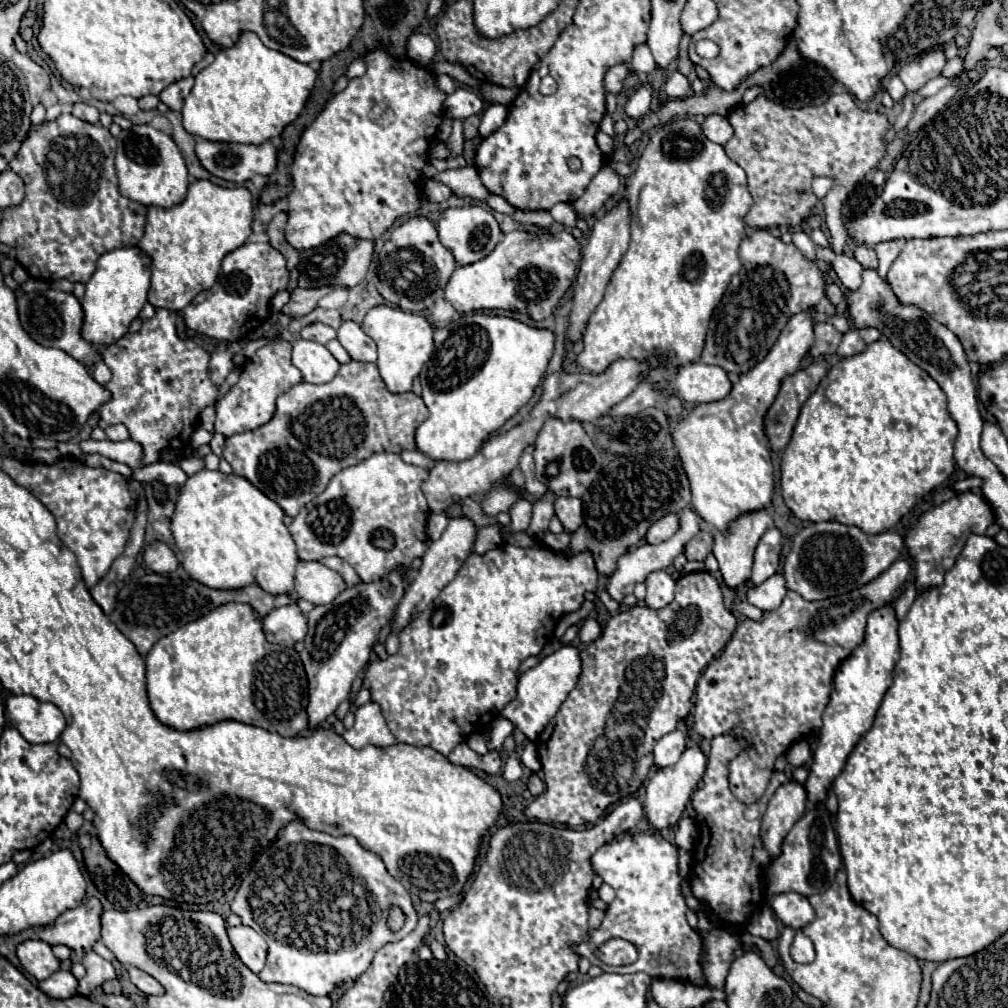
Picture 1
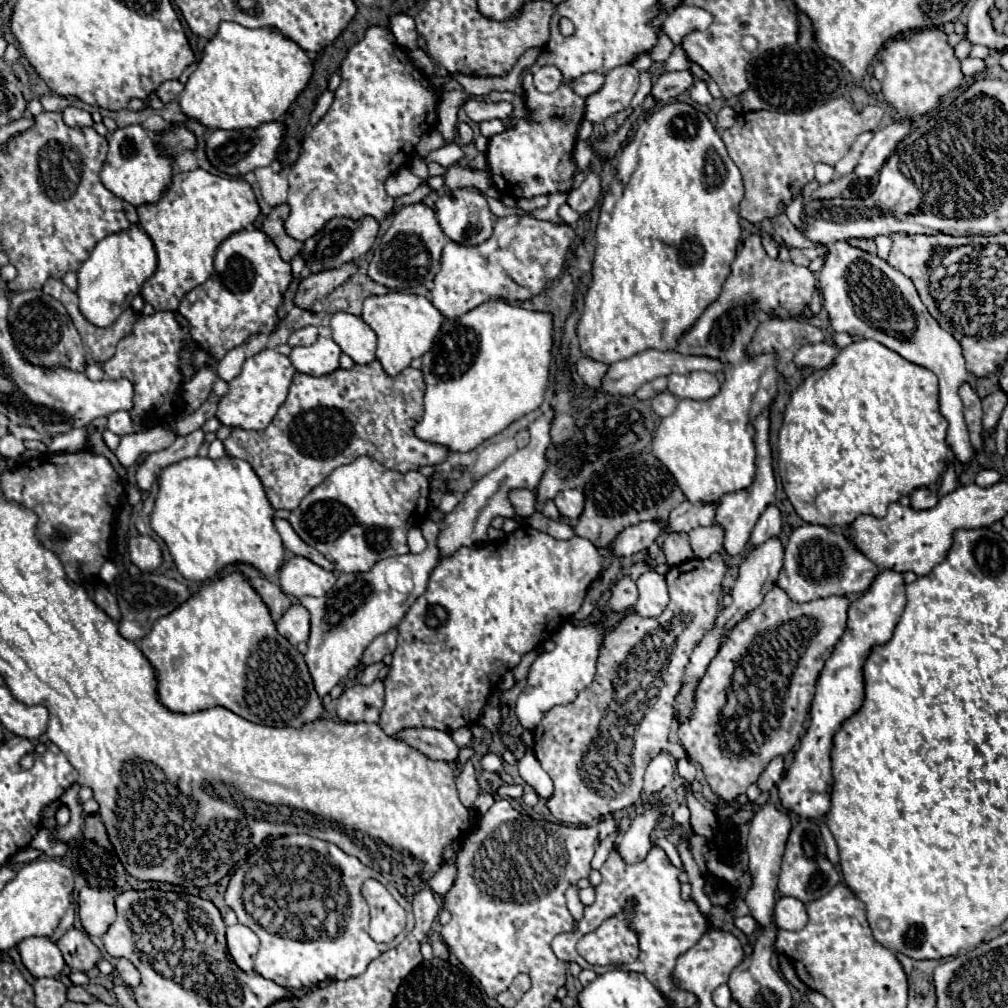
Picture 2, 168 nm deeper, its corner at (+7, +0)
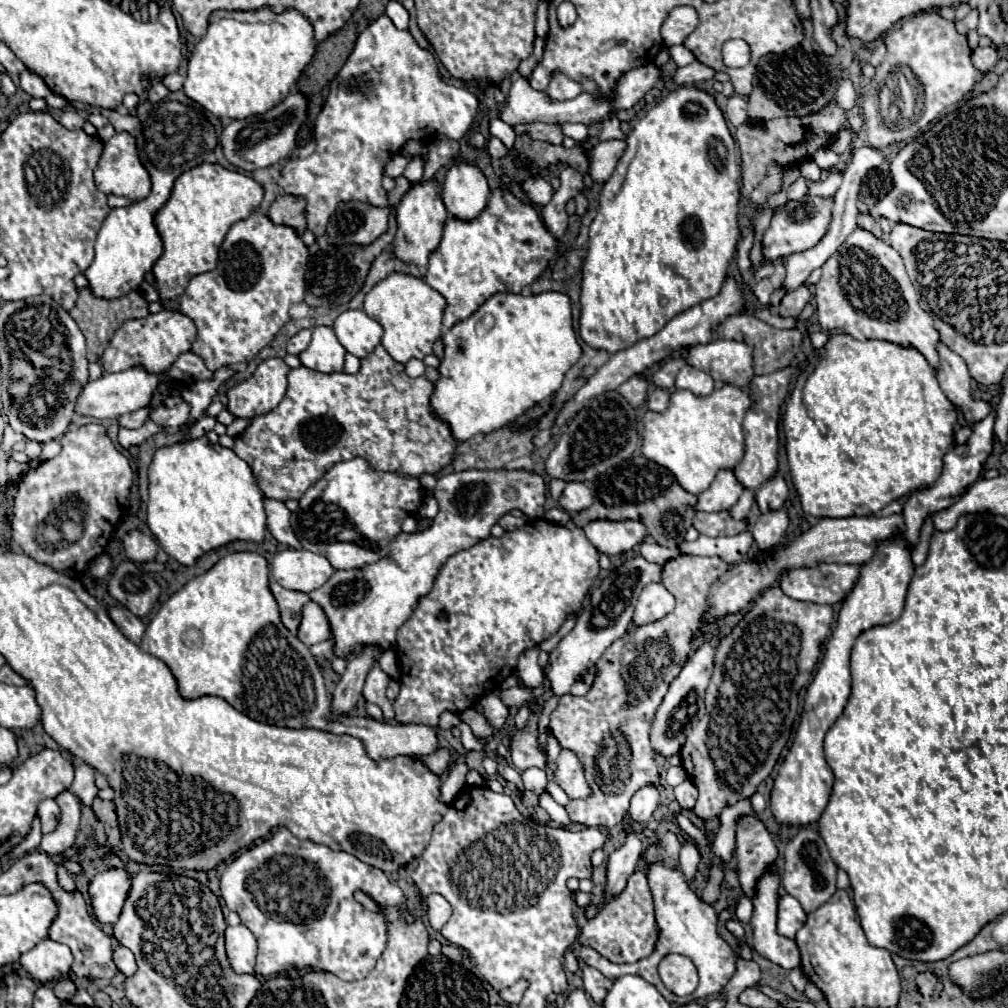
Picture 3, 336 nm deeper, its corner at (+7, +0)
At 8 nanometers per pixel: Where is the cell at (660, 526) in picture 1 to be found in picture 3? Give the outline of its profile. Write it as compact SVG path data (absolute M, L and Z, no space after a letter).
M591 521L583 531L595 549L605 555L627 553L649 535L641 521Z

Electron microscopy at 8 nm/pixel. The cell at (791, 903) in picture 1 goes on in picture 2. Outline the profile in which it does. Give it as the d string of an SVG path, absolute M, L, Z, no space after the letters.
M781 897L775 903L775 925L787 931L799 931L807 923L805 905L795 897Z

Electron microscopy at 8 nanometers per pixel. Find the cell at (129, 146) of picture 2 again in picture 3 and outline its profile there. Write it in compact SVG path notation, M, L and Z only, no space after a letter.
M115 133L103 147L103 155L95 167L95 185L107 195L121 195L131 201L141 201L151 193L151 177L141 165L135 137L131 133Z

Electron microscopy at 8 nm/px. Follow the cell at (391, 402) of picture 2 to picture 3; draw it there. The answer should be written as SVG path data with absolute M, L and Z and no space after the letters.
M379 345L375 351L361 359L361 369L355 375L347 373L317 373L307 367L291 369L287 375L287 393L277 409L267 415L255 417L251 425L235 437L233 451L241 457L257 477L257 483L267 499L299 501L301 495L317 483L333 465L349 461L353 457L367 459L377 471L393 471L409 477L421 477L423 473L439 473L453 461L455 439L449 427L435 417L429 417L429 397L433 383L421 375L411 379L405 373L405 365L393 361L389 353Z

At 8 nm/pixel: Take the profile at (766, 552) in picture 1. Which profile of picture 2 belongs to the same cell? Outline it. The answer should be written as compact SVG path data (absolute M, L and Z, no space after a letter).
M769 505L765 513L761 513L761 517L757 519L757 525L751 533L751 543L753 547L757 547L769 537L777 537L779 533L781 533L781 511L775 505Z

